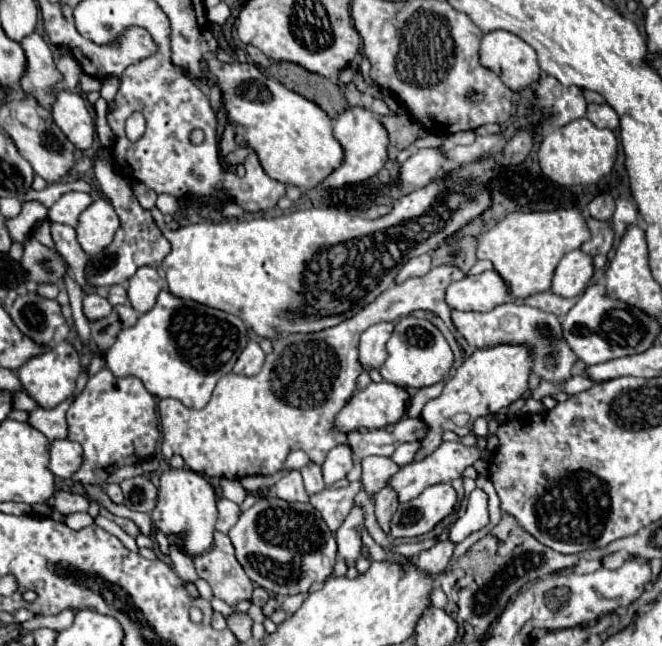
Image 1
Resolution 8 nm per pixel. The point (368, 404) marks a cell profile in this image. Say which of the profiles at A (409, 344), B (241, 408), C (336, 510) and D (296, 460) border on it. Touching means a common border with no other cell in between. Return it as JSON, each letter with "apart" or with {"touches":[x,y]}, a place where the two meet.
{"A":{"touches":[396,384]},"B":{"touches":[338,412]},"C":"apart","D":"apart"}

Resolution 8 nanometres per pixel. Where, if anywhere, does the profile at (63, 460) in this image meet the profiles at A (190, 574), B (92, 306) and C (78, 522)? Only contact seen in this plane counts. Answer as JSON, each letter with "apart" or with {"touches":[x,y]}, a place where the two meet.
{"A":"apart","B":"apart","C":"apart"}

